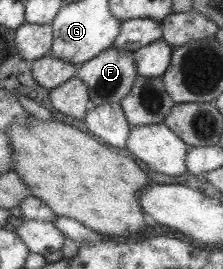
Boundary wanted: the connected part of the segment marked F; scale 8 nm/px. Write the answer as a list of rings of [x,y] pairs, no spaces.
[[[113,47],[84,61],[74,73],[87,86],[92,106],[121,101],[137,76],[132,52]]]

